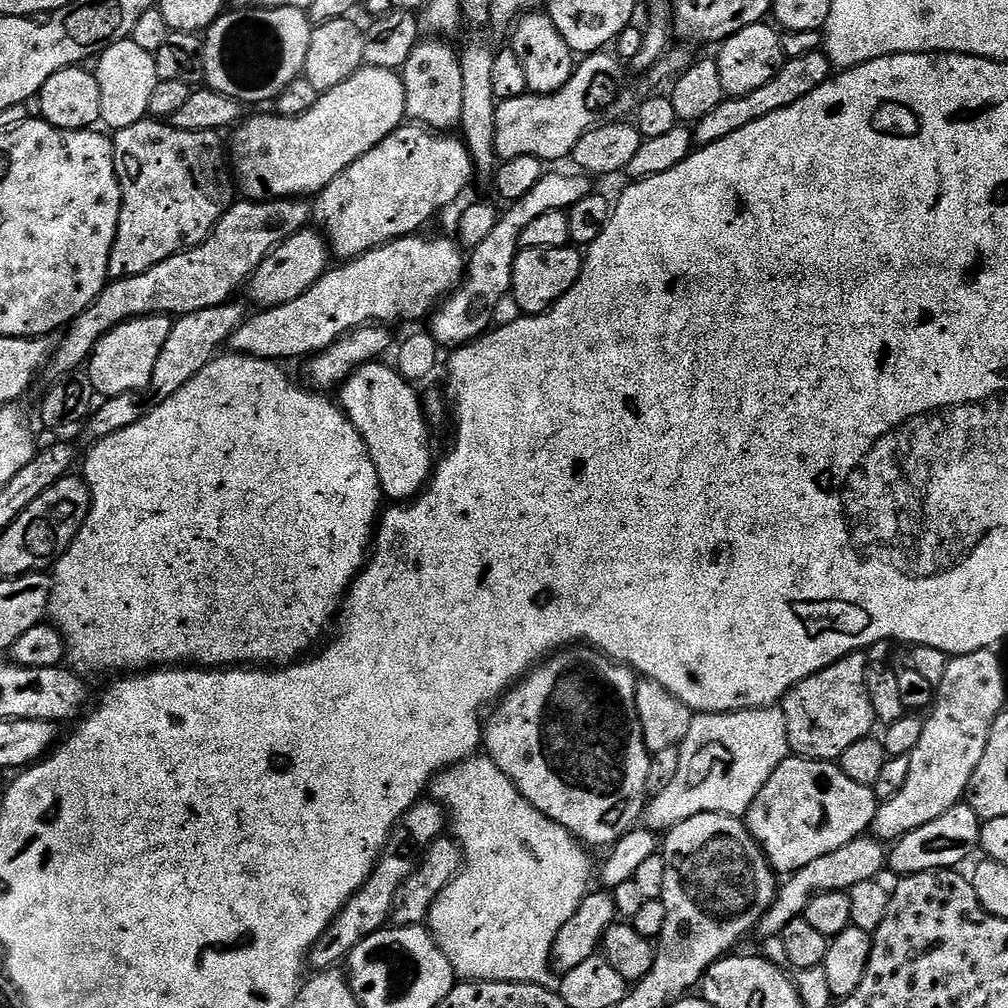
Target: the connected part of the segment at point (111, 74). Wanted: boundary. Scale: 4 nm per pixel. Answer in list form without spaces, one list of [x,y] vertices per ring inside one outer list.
[[[129,38],[105,48],[96,63],[96,81],[102,92],[101,123],[112,128],[111,131],[117,132],[145,119],[150,97],[154,94],[159,80],[155,53],[142,49]]]

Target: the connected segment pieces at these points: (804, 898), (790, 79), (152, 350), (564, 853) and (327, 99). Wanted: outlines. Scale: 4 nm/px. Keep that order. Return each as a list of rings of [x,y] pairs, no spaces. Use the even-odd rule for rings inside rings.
[[[861,838],[846,842],[846,846],[838,846],[830,854],[822,854],[822,858],[814,858],[810,866],[802,866],[797,872],[791,873],[788,880],[779,885],[776,900],[767,912],[760,917],[758,932],[761,937],[779,936],[790,922],[803,917],[806,906],[814,896],[823,892],[847,892],[849,888],[858,886],[858,882],[870,882],[877,879],[886,868],[886,848],[875,838]]]
[[[820,50],[801,52],[785,59],[782,70],[778,70],[778,74],[774,74],[774,78],[766,82],[766,86],[758,86],[758,90],[745,96],[726,98],[721,104],[714,106],[714,110],[710,110],[706,118],[695,121],[695,143],[700,146],[713,144],[734,134],[734,130],[742,130],[742,126],[750,126],[750,122],[758,122],[758,118],[766,118],[766,114],[774,114],[786,106],[794,106],[794,102],[806,98],[806,94],[818,90],[818,86],[825,84],[833,72],[832,63]]]
[[[135,316],[133,320],[114,326],[94,346],[92,355],[88,357],[86,371],[92,391],[97,397],[107,398],[126,394],[134,390],[142,390],[150,382],[150,374],[154,374],[154,365],[158,363],[158,354],[162,354],[162,346],[166,346],[166,338],[170,338],[173,317]]]
[[[486,754],[474,755],[469,760],[463,760],[461,764],[455,764],[452,768],[447,768],[446,771],[440,773],[430,785],[430,796],[437,804],[445,808],[447,819],[450,821],[451,835],[458,841],[464,853],[464,863],[460,865],[460,875],[450,882],[450,886],[446,886],[446,890],[442,890],[442,894],[438,894],[434,906],[428,911],[426,927],[436,939],[436,945],[440,947],[442,954],[446,954],[450,966],[456,971],[457,977],[461,981],[497,980],[498,982],[518,982],[519,984],[544,984],[547,981],[548,972],[550,973],[552,944],[558,938],[558,930],[562,930],[562,926],[566,926],[566,922],[570,922],[570,918],[574,918],[574,910],[578,910],[578,906],[590,891],[588,883],[594,880],[594,864],[592,868],[592,860],[588,857],[589,849],[581,844],[575,836],[571,836],[565,828],[558,826],[558,822],[546,818],[546,814],[539,812],[517,790],[514,782],[510,778],[506,778],[506,774],[502,774],[502,770],[498,770],[496,763]]]
[[[359,68],[342,86],[322,92],[318,102],[298,118],[275,114],[247,117],[231,133],[230,168],[235,183],[247,199],[255,201],[315,197],[342,170],[401,127],[405,110],[406,90],[399,71]]]

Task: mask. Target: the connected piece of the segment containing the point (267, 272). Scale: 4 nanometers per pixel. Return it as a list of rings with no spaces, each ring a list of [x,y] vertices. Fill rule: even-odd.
[[[306,226],[272,249],[248,281],[246,292],[252,295],[253,302],[261,309],[282,306],[286,302],[294,302],[294,298],[302,298],[302,294],[306,294],[306,290],[314,286],[314,282],[324,277],[329,267],[330,249],[323,235],[315,227]]]

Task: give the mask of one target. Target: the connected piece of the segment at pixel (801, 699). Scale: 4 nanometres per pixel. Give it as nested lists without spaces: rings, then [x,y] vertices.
[[[863,651],[853,652],[806,678],[784,695],[782,707],[788,747],[797,757],[836,762],[854,742],[873,735],[872,727],[877,727],[878,721],[868,693],[868,661]]]

